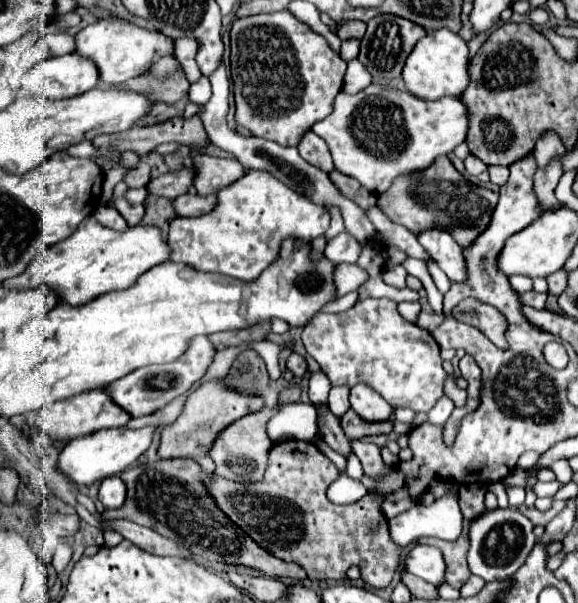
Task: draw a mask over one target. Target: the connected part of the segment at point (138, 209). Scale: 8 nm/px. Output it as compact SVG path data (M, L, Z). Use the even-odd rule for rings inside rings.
M124 181L116 184L113 197L114 197L114 208L120 212L120 216L128 222L128 226L138 226L140 220L144 218L146 212L144 204L132 205L126 200L126 190L128 186Z

